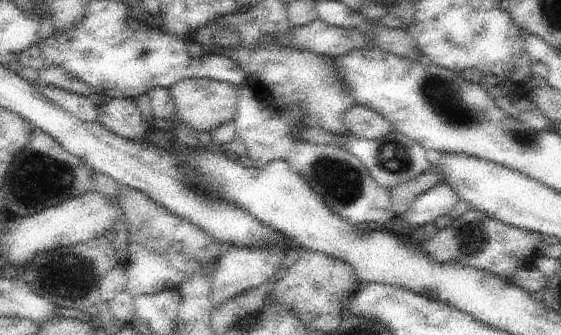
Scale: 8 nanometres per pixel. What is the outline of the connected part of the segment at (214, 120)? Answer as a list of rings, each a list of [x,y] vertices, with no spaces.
[[[190,78],[179,81],[165,92],[172,97],[185,128],[211,132],[225,122],[235,121],[238,88],[235,85],[208,78]]]

